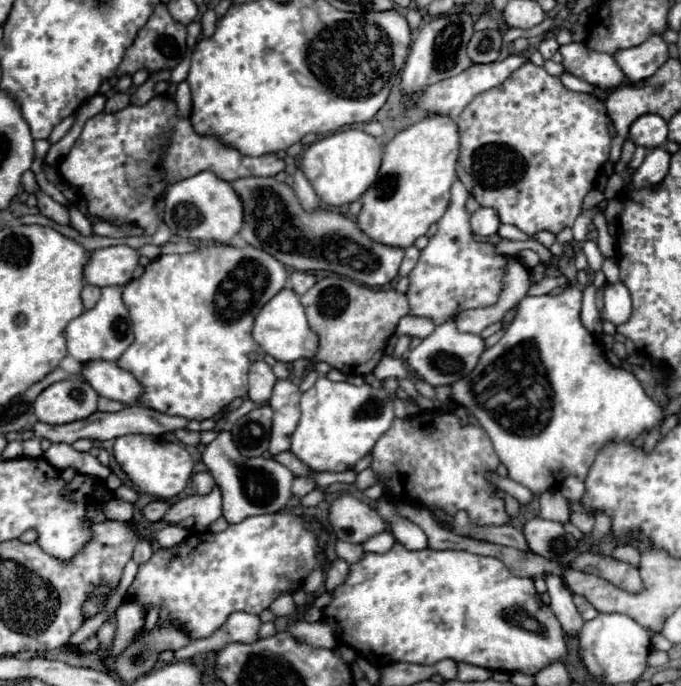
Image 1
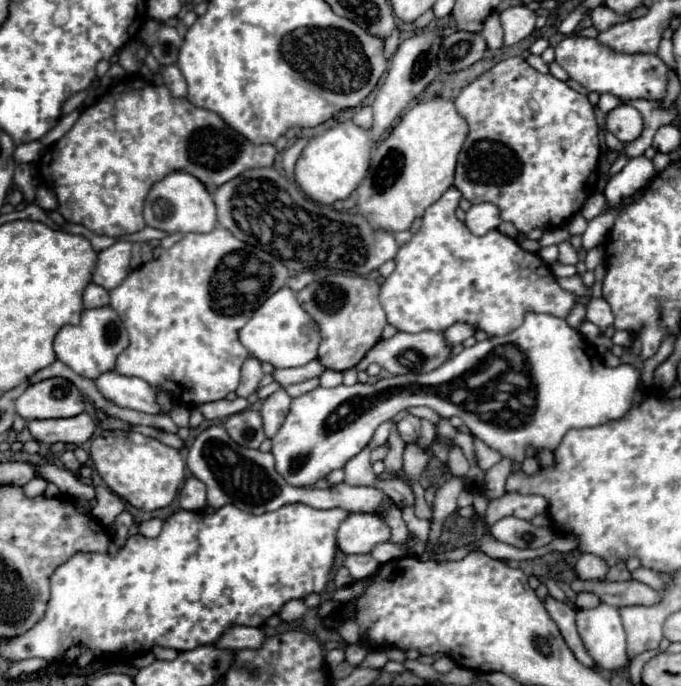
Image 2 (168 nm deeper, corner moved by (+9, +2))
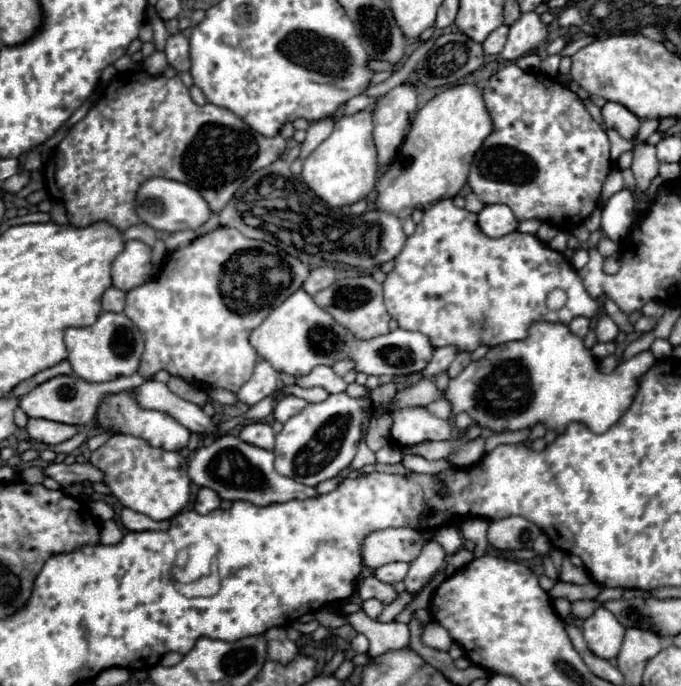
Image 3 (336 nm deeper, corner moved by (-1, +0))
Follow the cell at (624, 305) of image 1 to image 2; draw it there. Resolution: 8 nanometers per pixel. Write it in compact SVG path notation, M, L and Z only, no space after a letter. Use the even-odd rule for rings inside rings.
M600 297L600 299L590 299L588 309L586 309L586 319L592 321L600 331L610 327L614 323L614 315L610 311L610 305Z

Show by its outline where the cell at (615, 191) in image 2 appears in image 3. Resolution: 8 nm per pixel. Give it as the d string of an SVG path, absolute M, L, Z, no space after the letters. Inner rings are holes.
M622 189L612 195L602 209L602 231L612 241L622 241L628 237L636 223L634 195L630 189Z

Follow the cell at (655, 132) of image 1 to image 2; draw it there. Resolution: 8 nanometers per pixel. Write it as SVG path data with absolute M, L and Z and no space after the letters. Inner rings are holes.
M622 103L606 115L606 131L614 133L616 139L620 139L622 143L638 139L638 135L642 133L642 127L644 127L642 115L632 105Z

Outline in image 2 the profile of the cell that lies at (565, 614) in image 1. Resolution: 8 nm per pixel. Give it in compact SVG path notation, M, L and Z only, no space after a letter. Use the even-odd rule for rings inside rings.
M548 597L544 603L546 603L546 611L548 611L550 617L554 619L554 623L558 625L558 629L560 629L566 645L568 645L570 651L574 653L574 657L576 657L582 665L596 669L594 659L586 653L586 649L584 649L584 645L582 645L582 641L580 641L580 635L578 635L578 631L576 631L576 613L574 613L574 609L568 607L566 603L560 603L560 601L552 599L552 597Z

